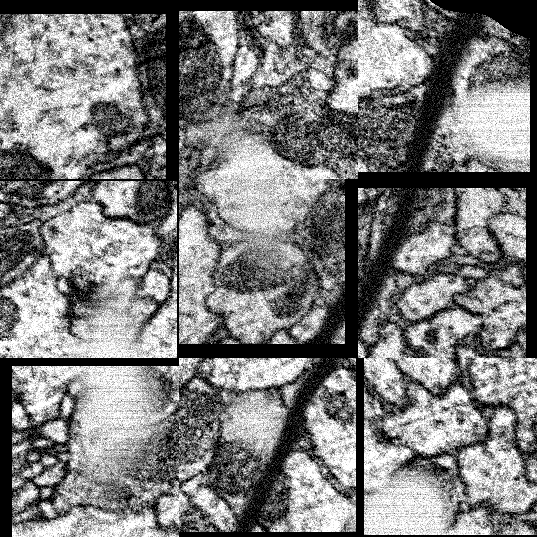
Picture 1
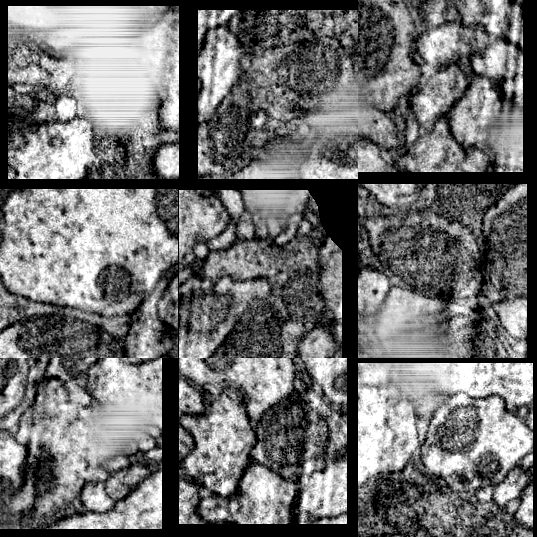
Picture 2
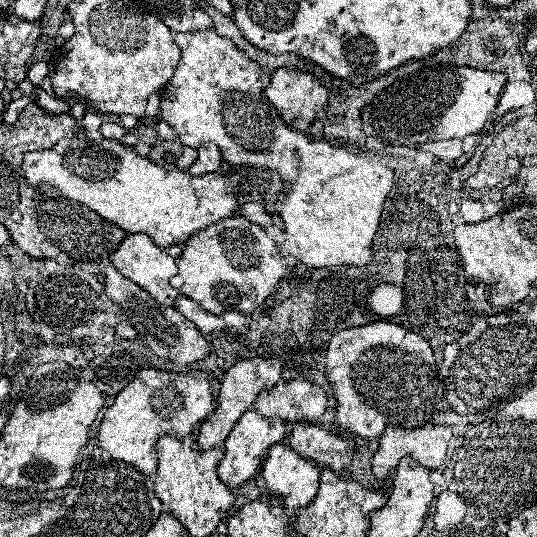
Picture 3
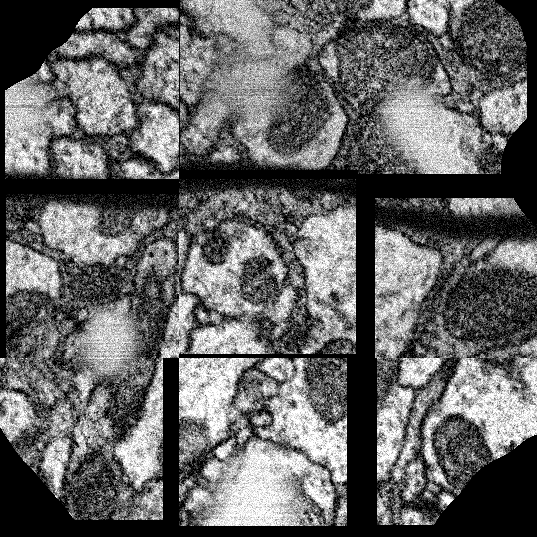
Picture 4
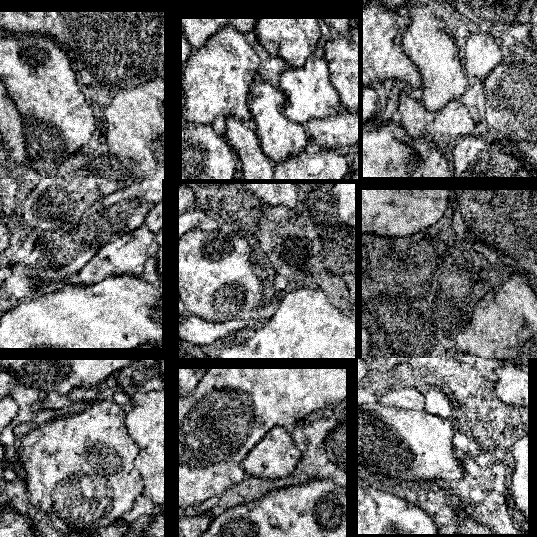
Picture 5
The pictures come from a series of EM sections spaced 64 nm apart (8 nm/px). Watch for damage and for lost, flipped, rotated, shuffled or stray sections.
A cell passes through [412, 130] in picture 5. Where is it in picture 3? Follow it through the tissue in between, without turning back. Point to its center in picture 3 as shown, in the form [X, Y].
[427, 444]

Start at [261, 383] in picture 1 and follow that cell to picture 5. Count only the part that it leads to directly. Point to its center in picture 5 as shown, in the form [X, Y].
[126, 252]

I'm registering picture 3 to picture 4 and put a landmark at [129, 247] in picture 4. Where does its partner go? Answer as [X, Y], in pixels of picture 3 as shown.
[161, 366]

